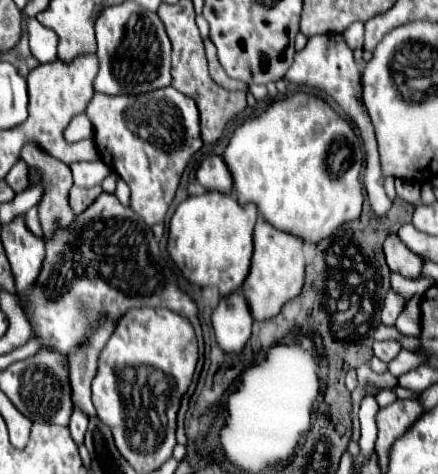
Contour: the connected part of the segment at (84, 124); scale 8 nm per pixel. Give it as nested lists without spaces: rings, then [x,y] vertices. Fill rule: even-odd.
[[[77,115],[75,119],[71,119],[69,127],[65,129],[65,139],[67,143],[75,143],[87,137],[91,137],[91,123],[85,115]]]

